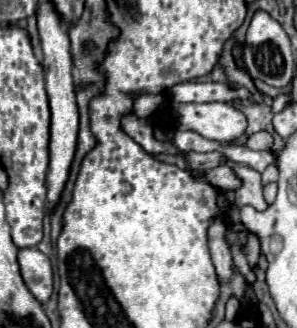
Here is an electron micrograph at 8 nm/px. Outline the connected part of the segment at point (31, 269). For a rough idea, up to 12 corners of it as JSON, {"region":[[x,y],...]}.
{"region":[[32,249],[18,251],[22,279],[46,303],[52,295],[50,259]]}

